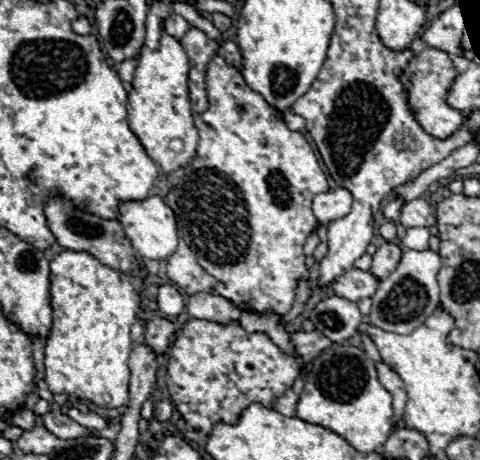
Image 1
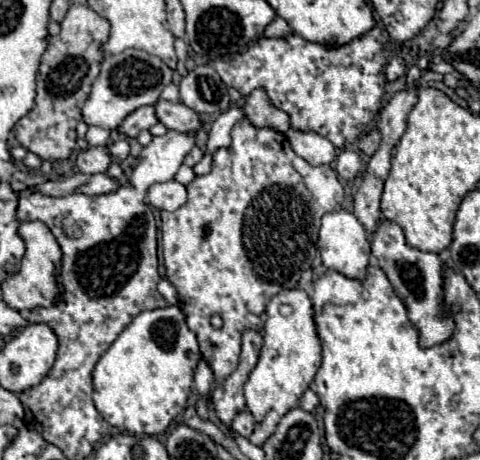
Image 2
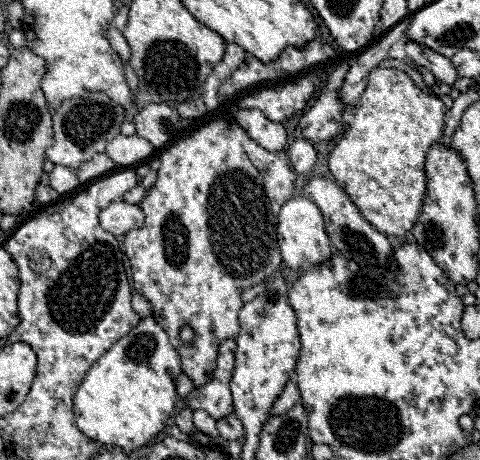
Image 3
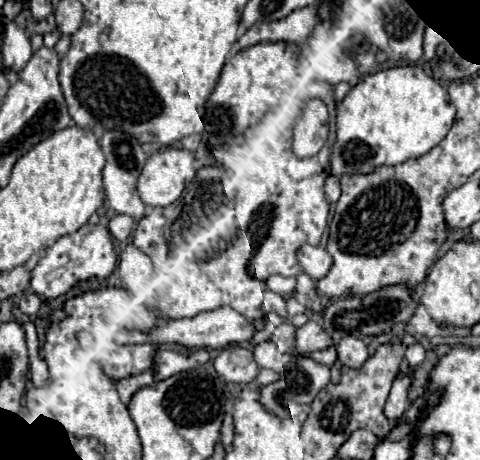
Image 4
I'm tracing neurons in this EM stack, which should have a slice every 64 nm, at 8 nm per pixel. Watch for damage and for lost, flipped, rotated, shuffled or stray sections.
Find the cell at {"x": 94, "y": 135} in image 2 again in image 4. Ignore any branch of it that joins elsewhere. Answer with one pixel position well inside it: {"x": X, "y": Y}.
{"x": 327, "y": 357}

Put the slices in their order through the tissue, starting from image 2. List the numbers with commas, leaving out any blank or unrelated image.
2, 1, 3, 4

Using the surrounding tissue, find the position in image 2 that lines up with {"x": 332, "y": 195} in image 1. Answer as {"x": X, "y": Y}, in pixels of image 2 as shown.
{"x": 158, "y": 204}

